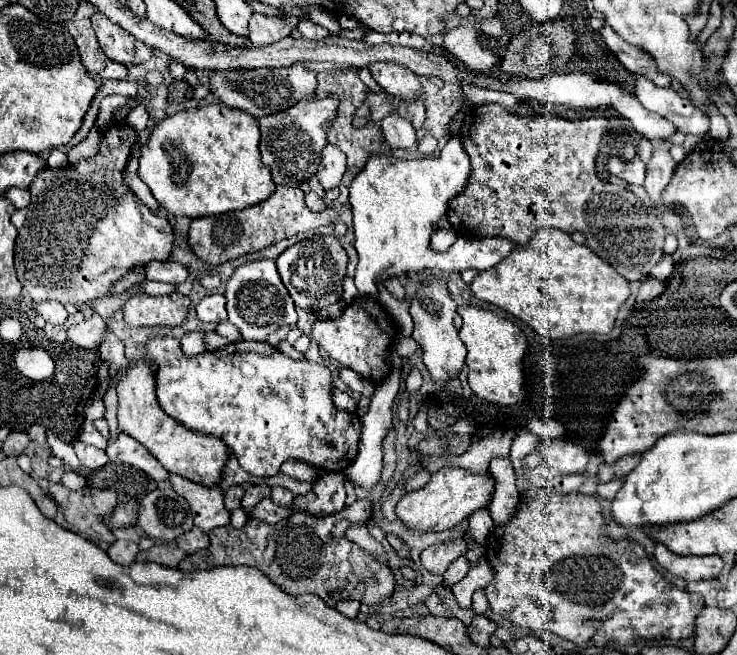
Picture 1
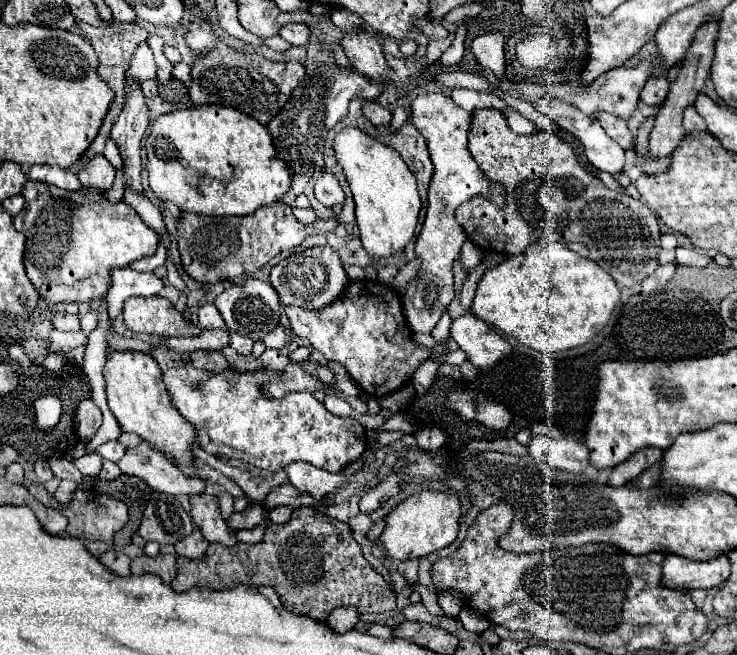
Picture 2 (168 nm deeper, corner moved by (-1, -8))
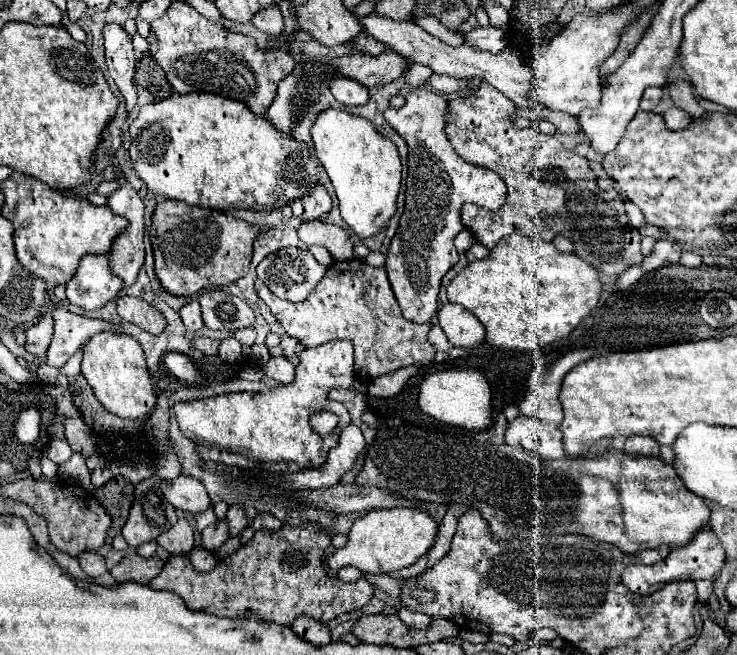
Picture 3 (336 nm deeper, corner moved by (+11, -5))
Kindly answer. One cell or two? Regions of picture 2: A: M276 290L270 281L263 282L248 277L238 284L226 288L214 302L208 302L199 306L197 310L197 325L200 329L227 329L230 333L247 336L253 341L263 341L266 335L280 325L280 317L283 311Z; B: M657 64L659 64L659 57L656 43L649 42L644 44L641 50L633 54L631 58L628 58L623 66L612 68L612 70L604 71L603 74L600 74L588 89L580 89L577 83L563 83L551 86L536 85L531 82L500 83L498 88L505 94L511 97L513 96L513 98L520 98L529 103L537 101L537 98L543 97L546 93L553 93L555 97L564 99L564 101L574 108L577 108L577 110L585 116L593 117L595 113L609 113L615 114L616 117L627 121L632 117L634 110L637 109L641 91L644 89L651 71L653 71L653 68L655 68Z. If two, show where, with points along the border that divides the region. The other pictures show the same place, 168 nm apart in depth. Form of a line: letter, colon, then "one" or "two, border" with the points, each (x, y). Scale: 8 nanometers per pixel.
A: two, border (213, 302), (220, 315), (227, 328)
B: one

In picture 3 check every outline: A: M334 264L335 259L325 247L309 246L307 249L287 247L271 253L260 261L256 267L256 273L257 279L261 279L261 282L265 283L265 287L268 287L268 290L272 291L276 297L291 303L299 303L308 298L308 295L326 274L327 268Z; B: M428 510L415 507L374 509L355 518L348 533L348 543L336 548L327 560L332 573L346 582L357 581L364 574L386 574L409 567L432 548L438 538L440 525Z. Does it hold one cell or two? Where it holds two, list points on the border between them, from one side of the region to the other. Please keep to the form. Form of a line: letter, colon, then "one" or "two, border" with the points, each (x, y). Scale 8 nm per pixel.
A: two, border (309, 248), (311, 254), (323, 266), (327, 267)
B: two, border (336, 573), (344, 565), (350, 564), (357, 567), (363, 574)

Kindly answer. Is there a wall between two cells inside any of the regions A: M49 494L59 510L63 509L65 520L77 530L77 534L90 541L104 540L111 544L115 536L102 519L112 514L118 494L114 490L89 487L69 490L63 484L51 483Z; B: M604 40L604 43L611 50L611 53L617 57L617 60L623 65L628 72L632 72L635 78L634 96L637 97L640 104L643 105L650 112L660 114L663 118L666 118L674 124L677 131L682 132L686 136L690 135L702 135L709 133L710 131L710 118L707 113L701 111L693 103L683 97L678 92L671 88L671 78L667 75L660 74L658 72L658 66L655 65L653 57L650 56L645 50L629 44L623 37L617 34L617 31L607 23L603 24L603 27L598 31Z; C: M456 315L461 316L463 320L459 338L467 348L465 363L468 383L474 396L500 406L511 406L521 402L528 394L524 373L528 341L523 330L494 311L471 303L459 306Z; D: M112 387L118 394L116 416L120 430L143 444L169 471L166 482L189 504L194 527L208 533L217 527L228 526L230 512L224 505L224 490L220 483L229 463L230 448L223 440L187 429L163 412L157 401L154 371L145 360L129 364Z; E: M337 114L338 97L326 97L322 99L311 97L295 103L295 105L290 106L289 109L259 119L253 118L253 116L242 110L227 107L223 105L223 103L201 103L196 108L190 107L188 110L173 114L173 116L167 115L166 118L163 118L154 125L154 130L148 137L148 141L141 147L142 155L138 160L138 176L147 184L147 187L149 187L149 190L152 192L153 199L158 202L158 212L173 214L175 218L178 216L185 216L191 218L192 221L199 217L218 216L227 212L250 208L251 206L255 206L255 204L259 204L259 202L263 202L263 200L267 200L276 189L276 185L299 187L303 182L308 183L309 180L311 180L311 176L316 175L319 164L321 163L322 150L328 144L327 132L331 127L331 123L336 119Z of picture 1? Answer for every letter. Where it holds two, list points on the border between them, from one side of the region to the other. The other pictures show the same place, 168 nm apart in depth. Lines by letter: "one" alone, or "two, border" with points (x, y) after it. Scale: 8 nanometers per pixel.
A: one
B: two, border (634, 75), (641, 73), (657, 85), (670, 87)
C: one
D: two, border (170, 473), (178, 473), (182, 477), (187, 477), (205, 486), (219, 486)
E: two, border (257, 119), (260, 160), (270, 170), (270, 176), (275, 185)

